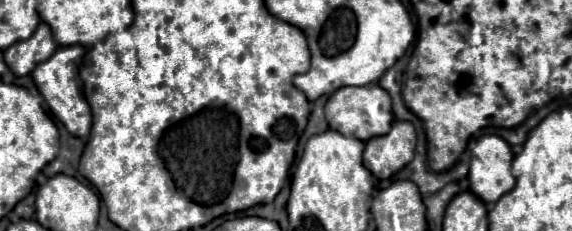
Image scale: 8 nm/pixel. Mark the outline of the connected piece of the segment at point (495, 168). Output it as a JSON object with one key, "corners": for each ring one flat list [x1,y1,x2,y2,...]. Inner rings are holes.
{"corners":[[485,134,471,140,468,151,471,192,485,204,497,202,515,186,515,178,511,174,513,152,509,144,495,134]]}

